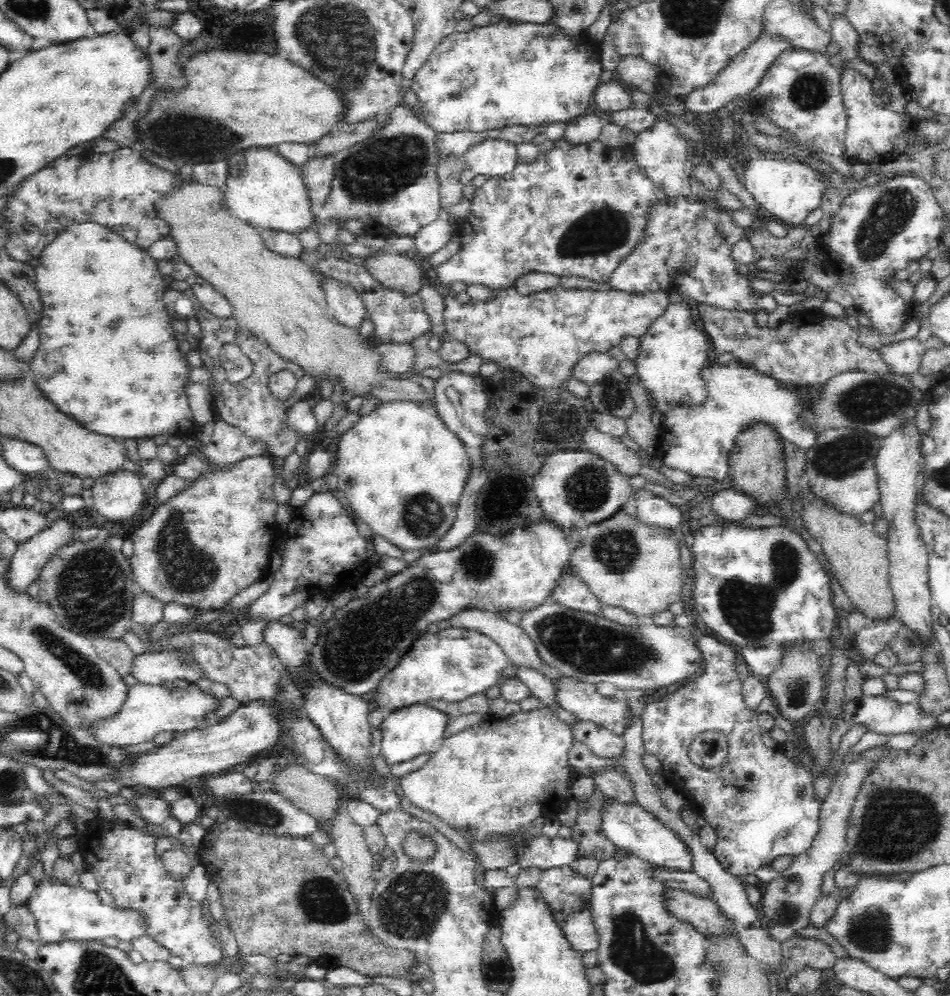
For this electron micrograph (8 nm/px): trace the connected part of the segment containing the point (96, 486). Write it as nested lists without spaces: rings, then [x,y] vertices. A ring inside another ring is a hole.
[[[132,468],[98,478],[93,484],[90,503],[94,510],[112,522],[130,520],[144,506],[141,477]]]

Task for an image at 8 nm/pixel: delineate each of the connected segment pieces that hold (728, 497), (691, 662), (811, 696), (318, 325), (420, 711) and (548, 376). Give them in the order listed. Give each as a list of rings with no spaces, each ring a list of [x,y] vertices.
[[[732,487],[716,492],[710,498],[711,513],[723,520],[740,522],[752,515],[758,515],[757,506],[738,490]]]
[[[544,604],[535,610],[526,612],[522,616],[520,626],[526,635],[534,641],[539,656],[550,668],[560,670],[563,677],[574,677],[580,681],[594,684],[610,682],[617,689],[618,694],[629,689],[640,689],[652,692],[680,680],[695,676],[698,667],[702,666],[702,654],[696,646],[696,636],[690,628],[682,628],[671,624],[656,626],[645,620],[638,624],[624,626],[603,618],[600,614],[589,614],[565,608],[562,604]]]
[[[809,642],[788,644],[782,647],[787,650],[783,666],[770,677],[764,679],[766,690],[773,699],[778,711],[791,722],[805,723],[813,713],[817,712],[824,696],[824,676],[820,659],[812,655]]]
[[[194,181],[184,182],[180,188],[168,191],[153,202],[157,215],[169,226],[169,236],[176,243],[177,256],[194,269],[218,292],[222,293],[232,305],[234,319],[241,326],[252,331],[256,337],[264,339],[270,349],[278,355],[294,361],[306,373],[316,378],[326,376],[326,380],[337,380],[347,399],[364,397],[382,401],[412,400],[430,408],[435,398],[425,392],[411,378],[399,374],[379,374],[377,364],[372,362],[371,350],[361,344],[365,337],[358,330],[354,331],[340,324],[328,306],[321,281],[312,270],[298,257],[281,256],[269,250],[262,237],[248,221],[236,218],[224,202],[223,192],[214,186],[204,186]]]
[[[416,704],[410,707],[402,707],[389,713],[379,727],[383,738],[381,739],[381,753],[387,764],[392,766],[396,763],[412,760],[424,752],[434,753],[437,746],[445,736],[449,719],[441,709],[432,708],[428,704]]]
[[[559,283],[553,288],[530,295],[520,295],[515,287],[491,289],[491,297],[474,301],[472,304],[460,303],[454,295],[445,292],[443,322],[448,340],[461,342],[468,349],[469,356],[480,356],[484,364],[494,364],[502,370],[518,372],[539,390],[566,389],[570,378],[574,378],[574,366],[579,360],[592,352],[608,353],[610,348],[620,346],[622,336],[640,339],[654,320],[660,318],[668,308],[669,294],[640,292],[640,294],[616,291],[578,288],[563,288]]]

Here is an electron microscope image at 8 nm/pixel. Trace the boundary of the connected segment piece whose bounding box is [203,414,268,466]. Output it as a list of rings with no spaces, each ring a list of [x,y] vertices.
[[[215,415],[214,433],[208,443],[203,445],[204,456],[215,466],[236,464],[251,456],[268,455],[265,446],[244,436],[242,431]]]

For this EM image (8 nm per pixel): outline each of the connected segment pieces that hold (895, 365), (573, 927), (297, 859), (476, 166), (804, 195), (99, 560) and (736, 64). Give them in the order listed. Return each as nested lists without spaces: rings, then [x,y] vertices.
[[[915,336],[894,344],[884,343],[877,351],[889,372],[909,376],[919,369],[922,355],[927,348]]]
[[[590,908],[578,910],[568,920],[564,920],[564,924],[560,924],[571,947],[580,953],[596,950],[599,945],[598,935],[589,910]]]
[[[235,823],[223,824],[223,826],[212,826],[207,830],[205,837],[200,845],[200,860],[205,865],[209,874],[209,881],[216,882],[222,893],[222,906],[224,915],[230,919],[230,930],[236,939],[239,953],[248,956],[248,954],[262,954],[268,957],[276,957],[279,954],[288,954],[288,956],[309,956],[311,961],[320,966],[330,969],[336,968],[337,965],[346,965],[348,968],[357,971],[358,973],[374,978],[377,976],[390,976],[397,980],[410,980],[416,962],[416,953],[411,950],[397,949],[388,946],[380,941],[378,937],[368,928],[366,917],[358,907],[358,901],[354,897],[354,893],[349,890],[349,885],[343,880],[344,872],[334,871],[330,864],[330,859],[325,856],[324,851],[309,838],[292,838],[285,835],[271,835],[264,833],[255,833],[248,828],[236,826]]]
[[[482,140],[463,157],[466,167],[486,178],[512,172],[519,161],[517,145],[510,140]]]
[[[763,155],[743,164],[742,177],[746,190],[762,211],[786,227],[804,222],[807,215],[820,206],[822,191],[829,183],[824,174],[802,164],[799,159],[775,159]]]
[[[94,538],[87,541],[72,540],[63,544],[51,554],[37,580],[40,587],[37,599],[48,606],[56,616],[57,623],[65,630],[82,636],[90,642],[95,639],[123,639],[128,632],[133,604],[138,596],[137,587],[129,560],[120,550],[112,549],[109,541]]]
[[[761,34],[748,48],[741,50],[734,56],[711,83],[705,84],[702,88],[697,88],[688,94],[688,99],[683,104],[686,111],[695,118],[701,114],[718,111],[726,104],[735,102],[735,100],[748,98],[751,96],[750,92],[760,84],[768,67],[777,59],[777,56],[783,50],[790,48],[791,46],[783,38]]]

